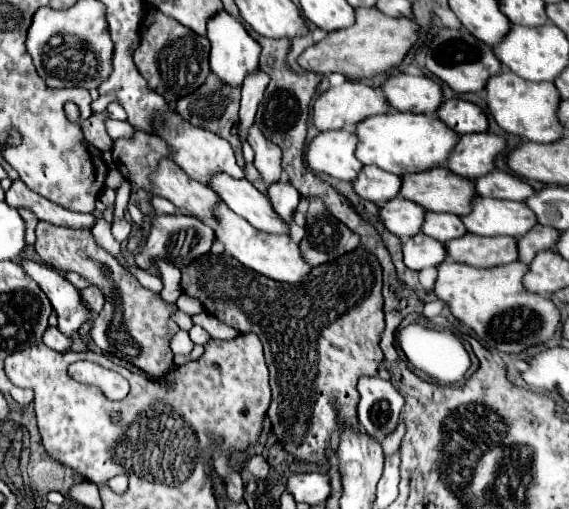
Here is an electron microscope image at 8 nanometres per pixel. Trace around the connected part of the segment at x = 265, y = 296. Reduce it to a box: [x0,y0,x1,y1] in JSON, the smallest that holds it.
[180,247,384,463]

